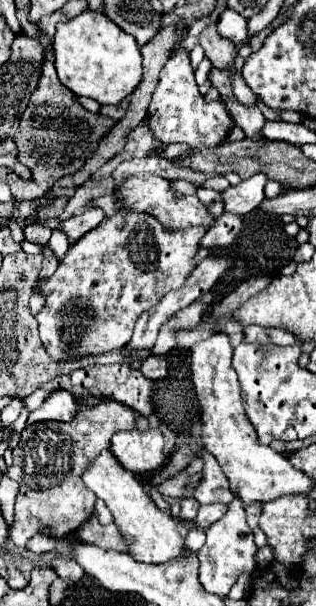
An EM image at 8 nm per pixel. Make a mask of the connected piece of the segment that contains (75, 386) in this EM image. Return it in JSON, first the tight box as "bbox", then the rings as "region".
{"bbox":[25,365,155,417],"region":[[[95,365],[89,369],[77,369],[75,373],[63,375],[63,377],[55,377],[49,383],[43,383],[35,393],[31,393],[29,397],[25,397],[25,407],[29,411],[37,409],[41,405],[41,401],[45,401],[45,397],[55,391],[55,389],[67,389],[71,395],[75,397],[83,397],[83,395],[105,395],[105,397],[113,397],[115,401],[121,401],[125,405],[129,405],[131,409],[135,409],[137,413],[149,417],[155,409],[153,409],[153,391],[155,391],[155,383],[147,377],[143,377],[143,373],[139,373],[137,369],[131,369],[129,365]]]}

